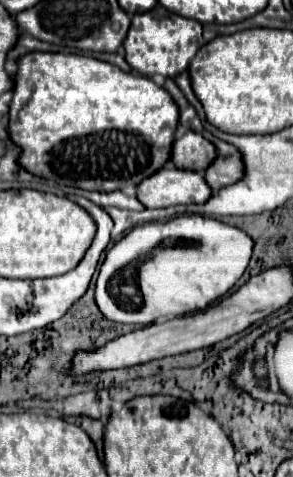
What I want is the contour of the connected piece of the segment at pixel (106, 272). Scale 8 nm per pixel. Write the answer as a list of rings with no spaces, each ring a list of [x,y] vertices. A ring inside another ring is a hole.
[[[191,214],[191,216],[177,216],[177,218],[171,218],[167,222],[147,222],[147,224],[141,224],[141,226],[135,226],[133,230],[129,230],[105,256],[101,268],[99,268],[99,276],[97,276],[97,288],[95,288],[95,302],[101,310],[101,314],[111,320],[111,322],[121,322],[121,324],[139,324],[139,326],[149,326],[149,324],[155,324],[159,320],[165,320],[165,318],[175,318],[175,316],[183,316],[183,314],[191,314],[191,312],[197,312],[197,310],[203,310],[207,308],[213,300],[221,298],[245,272],[245,268],[249,266],[249,260],[251,260],[251,252],[253,252],[253,238],[249,234],[245,234],[243,230],[235,228],[235,226],[229,226],[229,224],[223,224],[215,218],[207,218],[207,216],[197,216],[197,214]]]

